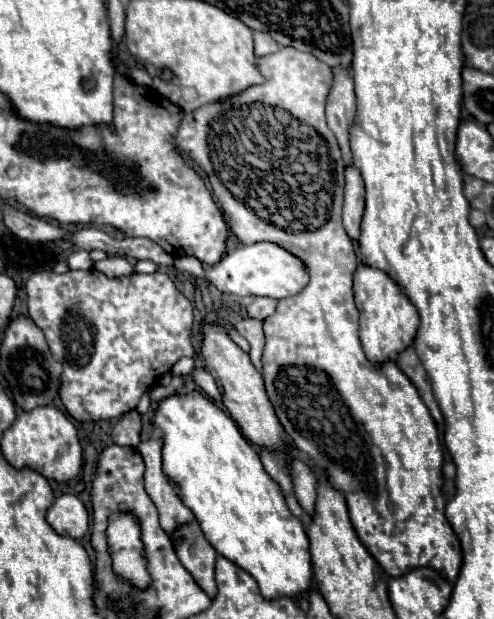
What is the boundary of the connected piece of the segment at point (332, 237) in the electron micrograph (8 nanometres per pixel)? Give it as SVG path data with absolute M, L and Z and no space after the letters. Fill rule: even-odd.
M281 46L277 52L269 54L269 56L259 56L255 58L255 66L261 72L261 76L265 78L263 84L259 86L249 86L247 90L227 96L223 100L205 104L193 112L187 112L179 124L179 130L175 134L175 146L179 152L187 154L193 162L197 162L211 186L213 186L213 194L219 200L219 206L223 210L223 218L231 230L231 234L241 242L241 244L255 244L255 242L273 242L285 250L289 250L291 254L295 254L297 258L303 260L305 270L309 274L309 282L307 286L289 298L283 298L277 302L275 312L263 320L263 330L265 330L265 350L263 350L263 378L265 378L265 388L269 394L269 400L285 428L285 432L289 434L289 438L293 440L293 444L297 446L297 450L301 454L307 456L309 462L313 462L313 466L317 470L323 470L331 482L333 488L341 490L349 508L349 518L353 522L353 528L359 536L359 540L365 544L365 548L373 554L373 558L381 564L381 568L389 574L389 576L401 576L409 570L415 568L433 568L437 570L441 576L445 576L449 582L453 582L457 578L457 568L461 568L461 544L453 532L453 528L449 528L447 520L445 520L445 498L441 494L441 486L443 486L443 476L441 476L441 464L443 464L443 448L439 444L439 434L437 434L437 426L435 420L431 418L427 406L423 404L423 400L419 398L417 388L413 386L413 382L401 372L401 368L393 362L393 360L385 360L381 366L373 364L367 360L361 342L359 342L359 312L355 308L353 302L353 290L351 290L351 280L353 280L353 272L357 270L357 256L355 256L355 248L353 248L353 240L347 236L343 224L341 224L341 206L343 206L343 158L337 146L337 140L333 136L333 132L329 132L329 126L325 122L325 96L329 92L329 84L333 82L333 74L331 68L317 60L317 56L301 52L297 48L289 48L289 46ZM307 220L327 220L321 228L317 230L307 230Z

